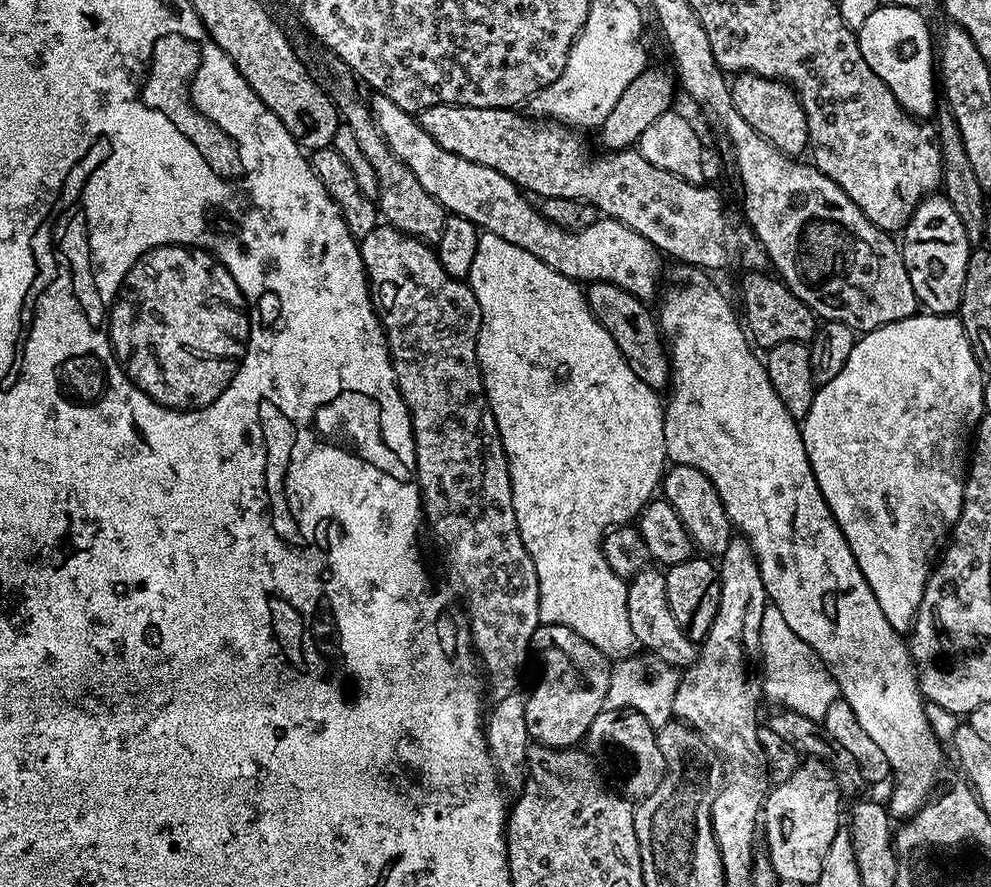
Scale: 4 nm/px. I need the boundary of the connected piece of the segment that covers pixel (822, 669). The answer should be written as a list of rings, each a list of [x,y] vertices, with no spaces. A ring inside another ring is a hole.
[[[768,607],[762,614],[762,630],[760,631],[760,650],[758,653],[758,676],[762,681],[762,692],[773,700],[781,709],[796,711],[812,720],[823,721],[830,702],[840,696],[840,687],[828,672],[828,667],[816,656],[816,651],[790,626],[786,618],[782,618],[782,610]]]

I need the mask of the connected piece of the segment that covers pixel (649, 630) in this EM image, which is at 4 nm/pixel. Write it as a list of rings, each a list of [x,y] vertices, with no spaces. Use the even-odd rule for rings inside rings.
[[[652,566],[646,567],[627,581],[627,586],[626,614],[630,614],[630,630],[634,630],[637,645],[645,653],[651,654],[666,665],[687,666],[691,664],[696,659],[698,648],[684,633],[682,626],[678,626],[678,622],[674,622],[674,614],[670,614],[670,602],[666,602],[664,572]]]

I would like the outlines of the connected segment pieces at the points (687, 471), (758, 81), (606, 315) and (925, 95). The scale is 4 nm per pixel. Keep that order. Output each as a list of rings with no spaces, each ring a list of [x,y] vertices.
[[[672,464],[662,477],[662,496],[668,505],[678,514],[682,526],[688,531],[688,536],[701,553],[712,558],[719,558],[731,542],[734,529],[728,521],[728,512],[724,509],[724,500],[720,497],[721,489],[713,484],[705,472],[694,466]]]
[[[742,72],[731,81],[730,87],[738,114],[742,114],[742,118],[746,118],[746,122],[754,126],[754,130],[758,130],[758,134],[762,134],[762,138],[771,142],[779,152],[796,158],[801,155],[800,151],[808,148],[806,114],[796,97],[796,91],[789,84],[753,72]]]
[[[601,280],[591,281],[587,285],[586,295],[594,318],[598,318],[606,334],[614,338],[614,346],[622,350],[622,358],[626,358],[630,370],[634,370],[634,374],[638,374],[638,378],[642,378],[642,382],[646,382],[651,388],[667,389],[670,384],[672,365],[668,359],[668,350],[657,317],[653,313],[652,316],[648,313],[649,305],[634,294]]]
[[[881,3],[874,14],[862,22],[858,39],[866,66],[886,82],[894,98],[911,116],[925,118],[931,117],[938,108],[938,68],[934,63],[934,34],[932,36],[920,15],[914,9]]]

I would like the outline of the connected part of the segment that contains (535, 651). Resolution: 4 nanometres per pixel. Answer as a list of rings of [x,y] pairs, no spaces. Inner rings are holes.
[[[540,624],[530,649],[532,689],[527,689],[526,730],[535,743],[547,748],[571,748],[587,737],[590,722],[602,711],[602,692],[592,677],[594,650],[570,626]]]

